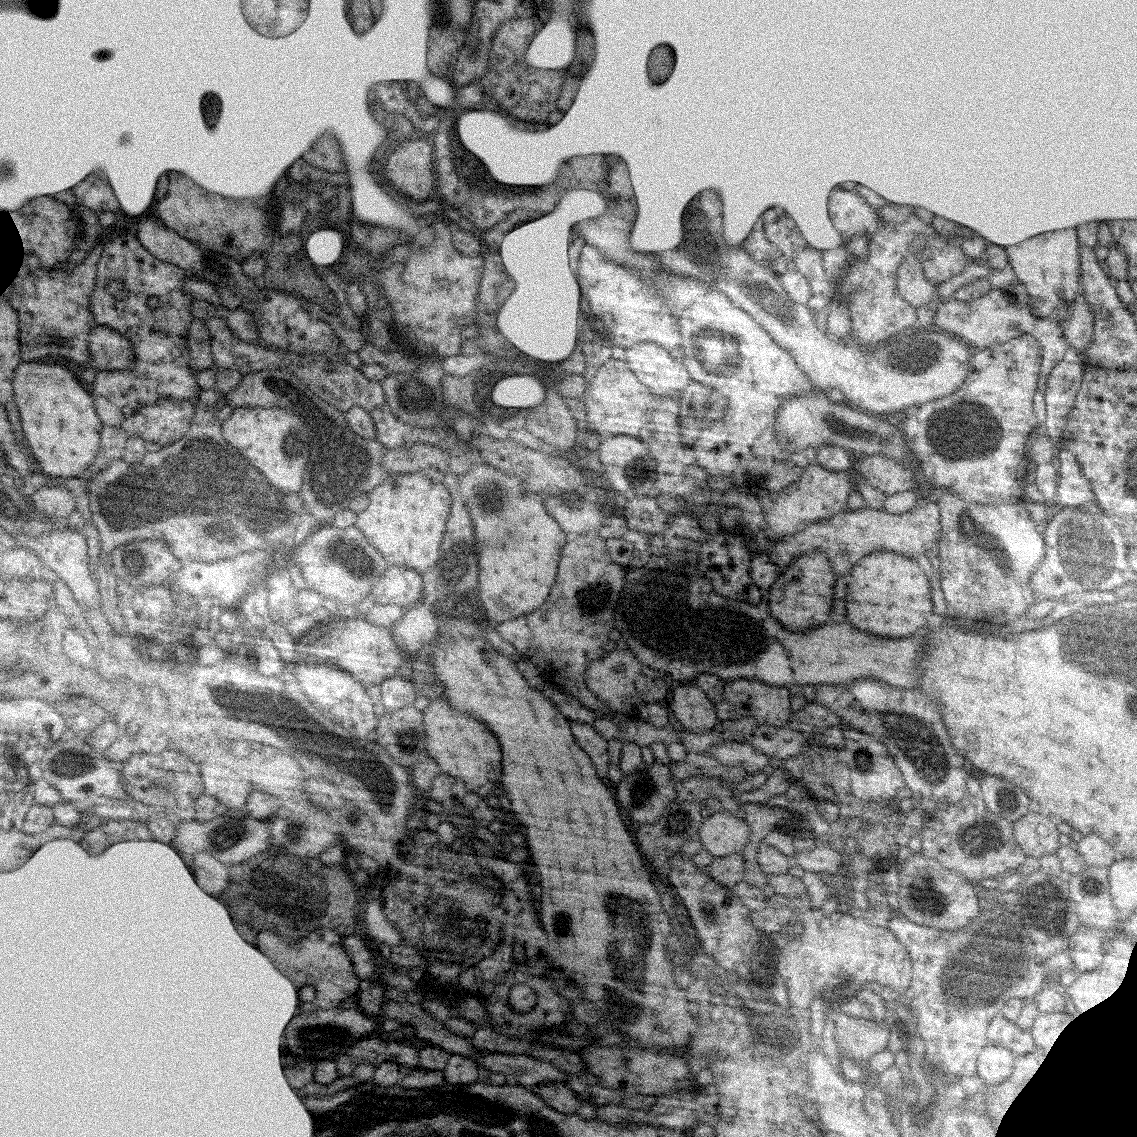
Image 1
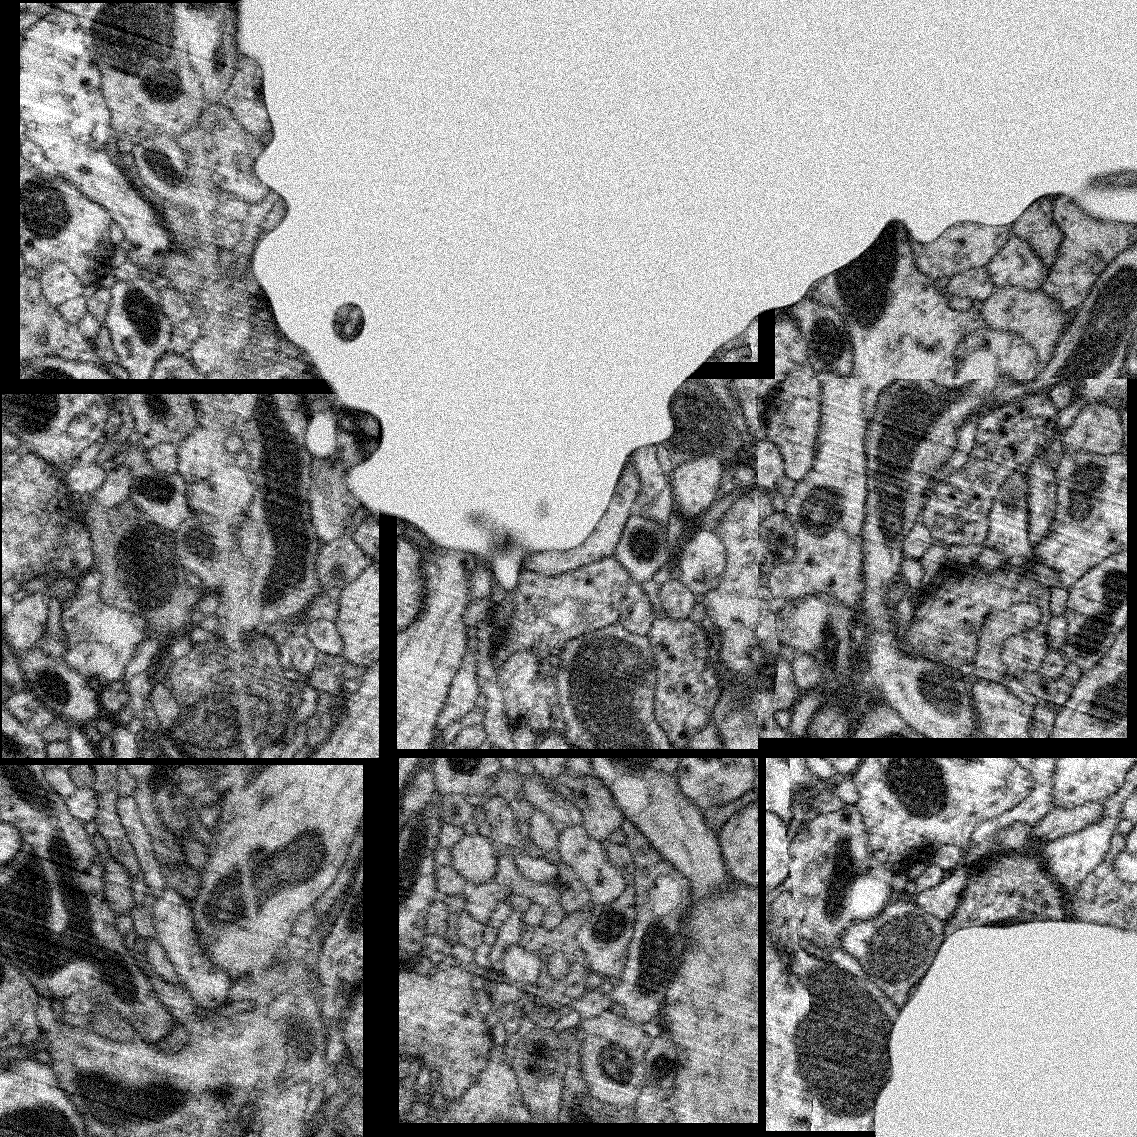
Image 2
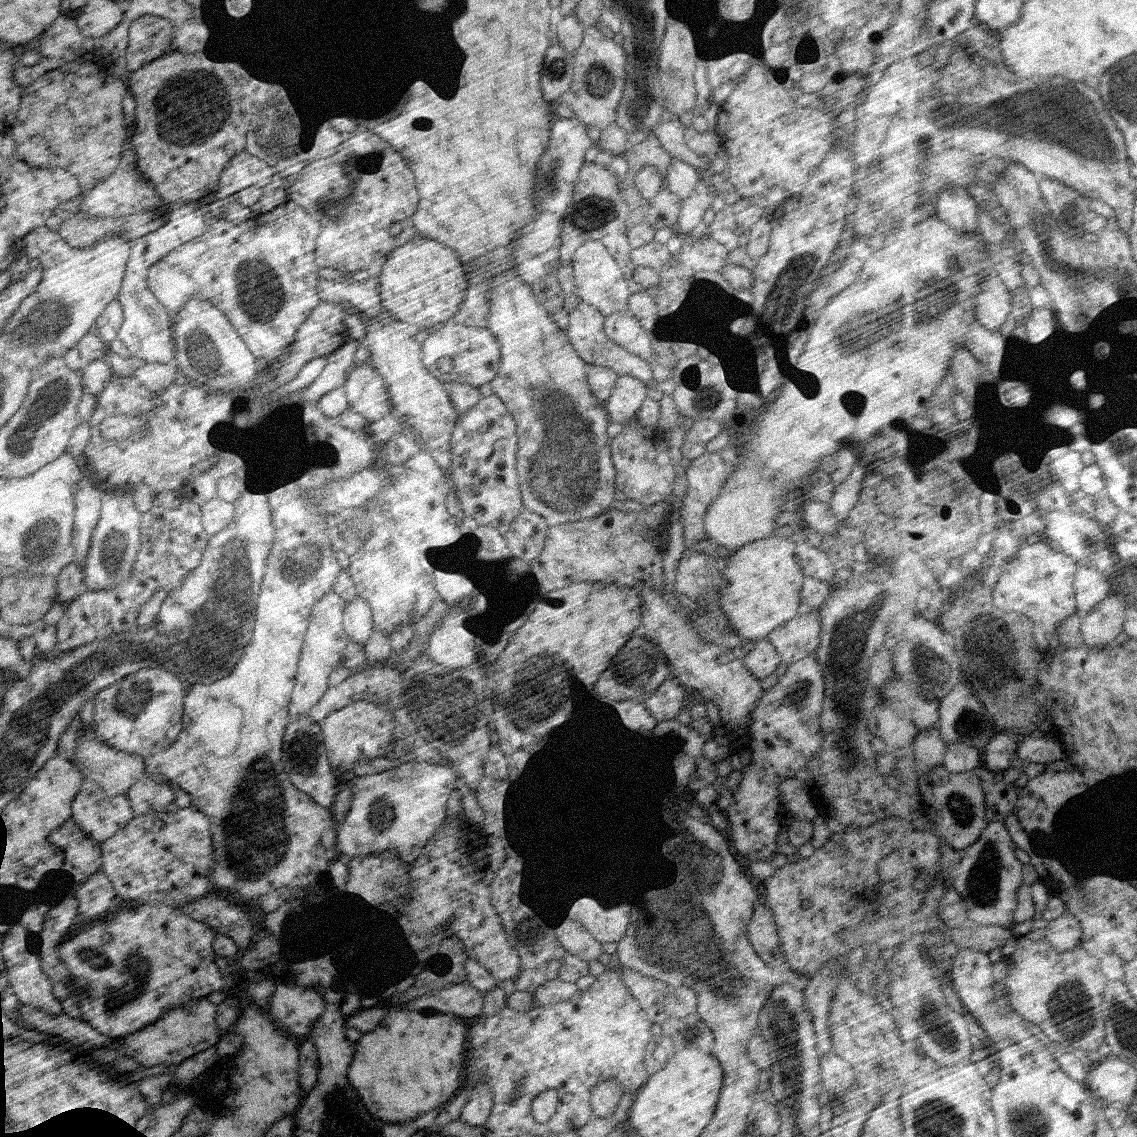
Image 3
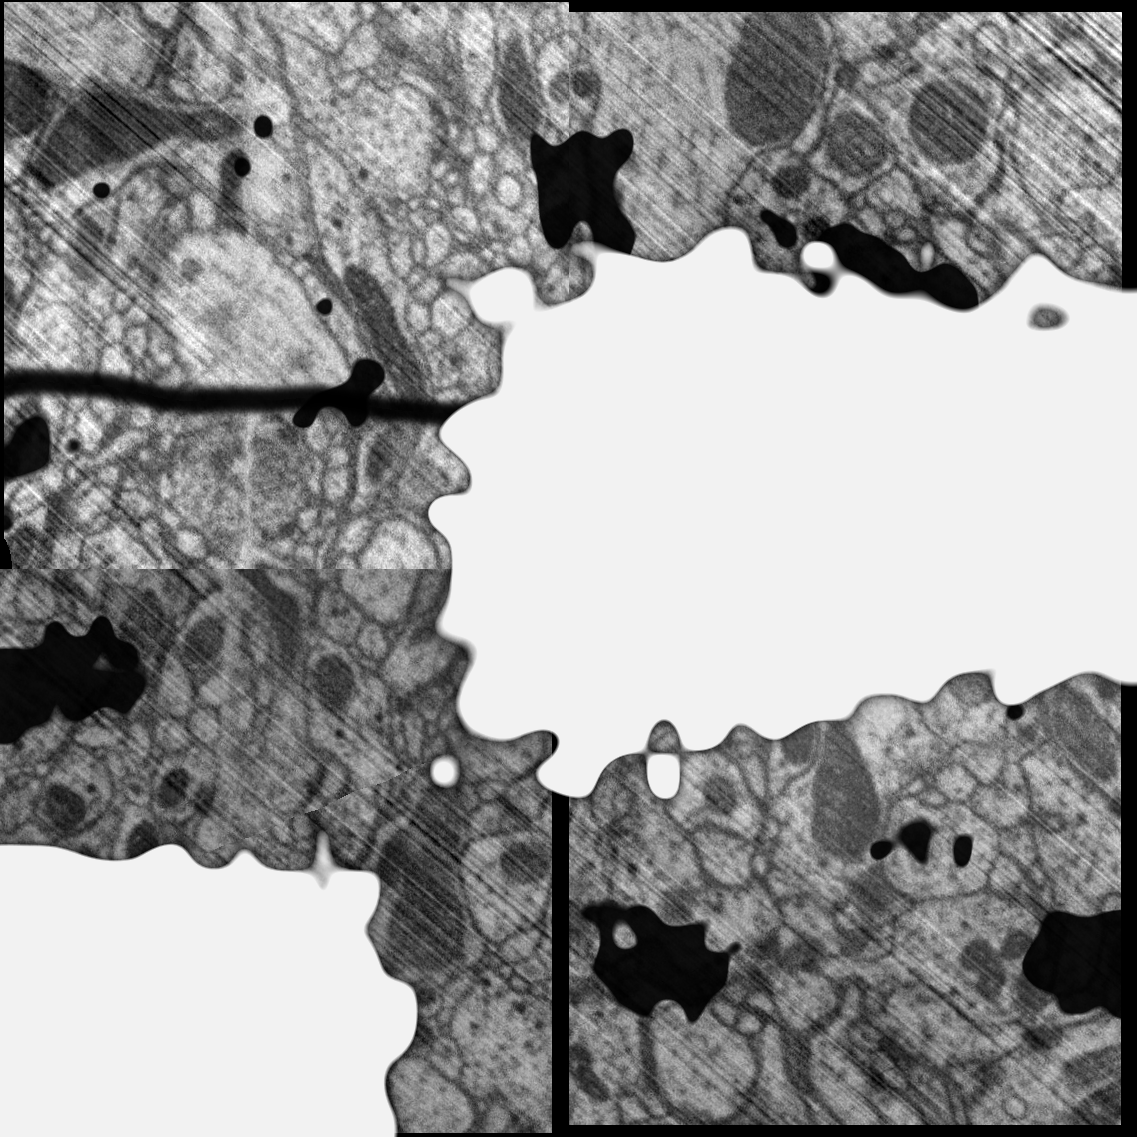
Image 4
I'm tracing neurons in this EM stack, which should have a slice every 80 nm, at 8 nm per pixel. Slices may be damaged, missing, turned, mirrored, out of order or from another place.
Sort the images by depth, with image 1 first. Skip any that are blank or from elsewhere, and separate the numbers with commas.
1, 2, 3, 4

